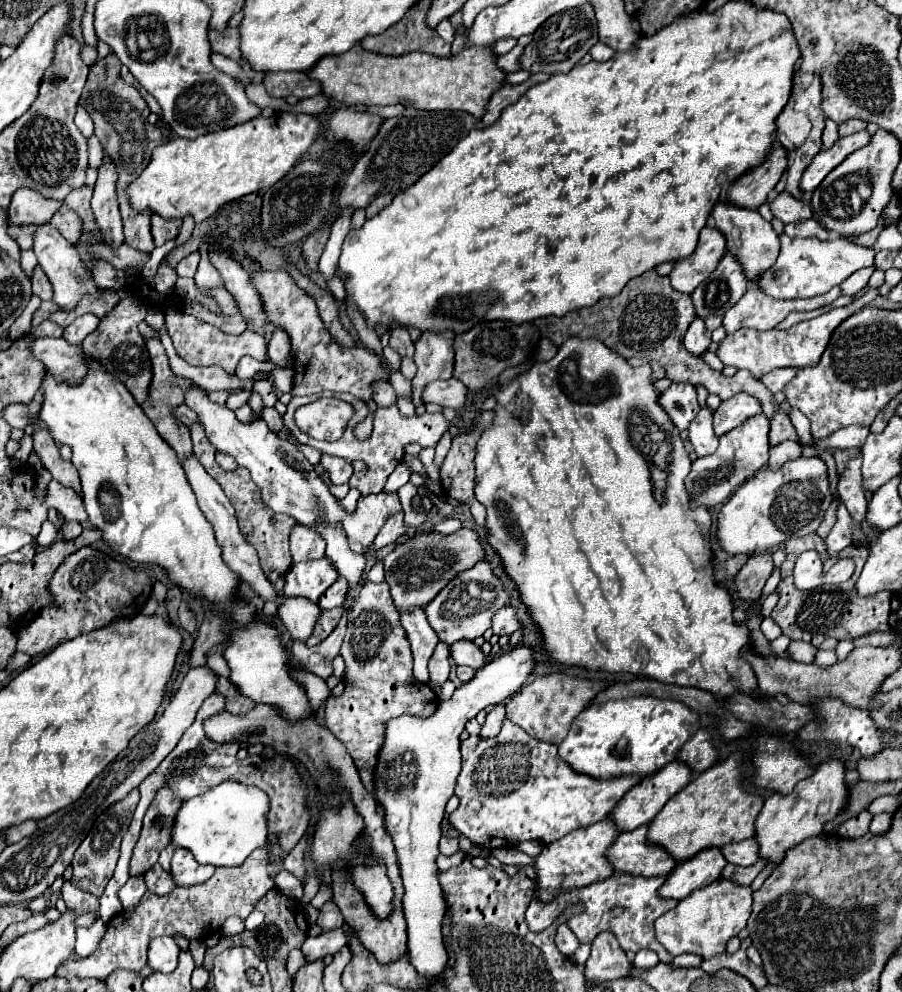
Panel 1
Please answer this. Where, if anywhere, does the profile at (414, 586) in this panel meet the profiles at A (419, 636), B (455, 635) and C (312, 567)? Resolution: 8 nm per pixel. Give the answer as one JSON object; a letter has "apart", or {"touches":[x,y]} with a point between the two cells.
{"A":{"touches":[412,609]},"B":{"touches":[449,580]},"C":"apart"}

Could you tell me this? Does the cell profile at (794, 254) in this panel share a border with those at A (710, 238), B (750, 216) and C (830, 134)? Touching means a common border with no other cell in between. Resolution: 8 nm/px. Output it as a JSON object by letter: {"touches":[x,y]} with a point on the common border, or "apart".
{"A":"apart","B":{"touches":[774,263]},"C":"apart"}

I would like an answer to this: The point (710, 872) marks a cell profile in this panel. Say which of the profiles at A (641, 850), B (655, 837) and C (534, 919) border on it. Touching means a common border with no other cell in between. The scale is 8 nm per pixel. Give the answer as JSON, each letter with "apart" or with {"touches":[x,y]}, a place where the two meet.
{"A":{"touches":[672,870]},"B":{"touches":[698,853]},"C":{"touches":[661,896]}}

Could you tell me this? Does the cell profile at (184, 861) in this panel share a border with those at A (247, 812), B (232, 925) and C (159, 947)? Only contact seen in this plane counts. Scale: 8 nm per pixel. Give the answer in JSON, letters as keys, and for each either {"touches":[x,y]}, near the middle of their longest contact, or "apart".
{"A":{"touches":[195,858]},"B":"apart","C":"apart"}

